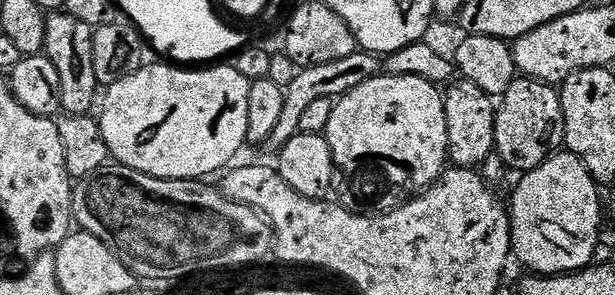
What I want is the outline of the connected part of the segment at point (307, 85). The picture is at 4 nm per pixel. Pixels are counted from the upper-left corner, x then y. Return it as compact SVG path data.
M358 49L352 56L344 56L344 60L332 60L329 64L316 64L315 66L303 66L299 69L298 75L292 80L292 84L285 86L284 112L272 131L268 143L271 151L277 152L292 140L292 136L300 133L300 116L310 107L315 100L321 98L333 98L335 100L347 94L352 88L360 88L368 80L377 78L380 73L379 55L370 54L366 50Z

